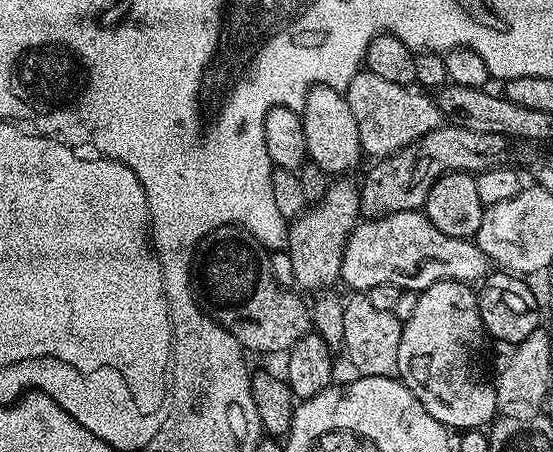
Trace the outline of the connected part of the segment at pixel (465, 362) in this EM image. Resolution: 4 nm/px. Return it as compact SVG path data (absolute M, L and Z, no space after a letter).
M442 279L433 285L429 285L424 291L418 292L419 300L417 301L416 309L413 312L413 317L403 326L401 333L400 344L397 352L397 369L399 370L398 378L409 390L413 393L413 397L417 397L417 401L421 401L421 405L425 405L425 409L429 413L429 417L437 417L437 421L443 424L448 429L483 429L488 426L496 418L497 412L500 410L498 397L495 393L494 386L490 382L479 383L479 346L485 340L485 332L483 322L481 321L481 313L479 312L479 297L474 286L458 283L457 281L449 281Z

